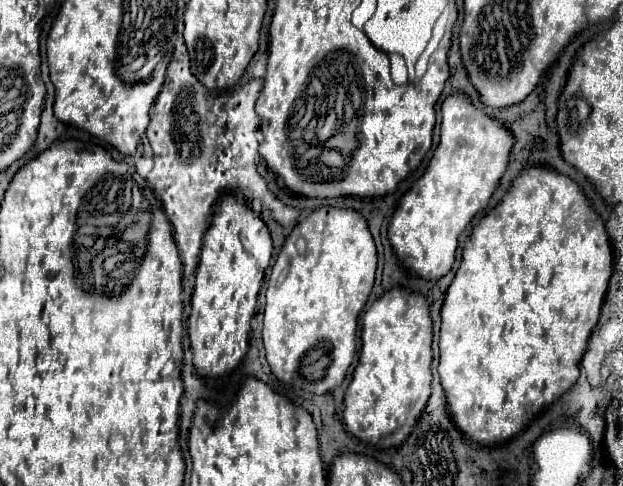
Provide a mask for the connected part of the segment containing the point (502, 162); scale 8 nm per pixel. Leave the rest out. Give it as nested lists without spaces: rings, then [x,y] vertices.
[[[452,94],[442,102],[440,144],[426,174],[404,194],[388,226],[388,238],[400,264],[424,280],[440,280],[452,268],[458,236],[488,206],[502,174],[508,170],[512,144],[514,136],[474,108],[464,94]]]

